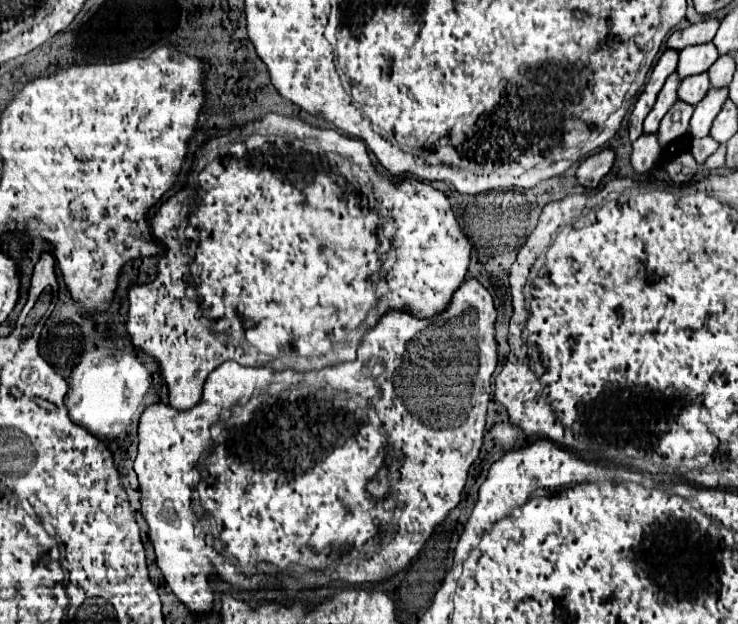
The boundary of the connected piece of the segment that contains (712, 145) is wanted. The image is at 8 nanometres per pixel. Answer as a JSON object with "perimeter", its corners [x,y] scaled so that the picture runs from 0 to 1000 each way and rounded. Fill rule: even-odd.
{"perimeter":[[[959,215],[959,218],[954,218],[954,221],[946,221],[946,224],[940,224],[938,228],[938,250],[943,253],[943,260],[946,263],[951,263],[962,247],[967,247],[970,240],[976,237],[976,231]]]}

